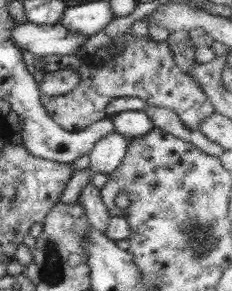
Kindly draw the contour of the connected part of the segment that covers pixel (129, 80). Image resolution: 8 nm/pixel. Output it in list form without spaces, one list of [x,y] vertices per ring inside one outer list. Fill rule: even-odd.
[[[128,28],[125,32],[117,35],[117,38],[113,39],[109,46],[101,47],[101,50],[97,49],[95,51],[97,58],[82,58],[81,65],[75,70],[77,86],[63,96],[55,96],[53,104],[49,104],[49,102],[47,104],[45,102],[40,103],[41,105],[43,104],[46,114],[62,130],[78,132],[101,119],[107,118],[106,106],[111,100],[122,97],[134,97],[143,100],[146,105],[159,106],[173,111],[181,120],[183,127],[196,133],[197,129],[199,129],[199,123],[209,118],[214,112],[211,103],[207,101],[204,91],[192,81],[190,76],[175,66],[173,57],[169,53],[165,42],[159,43],[159,41],[154,41],[152,34],[148,40],[145,40],[130,35],[129,32],[130,29]],[[87,68],[97,68],[97,70],[101,70],[101,74],[85,74]]]

